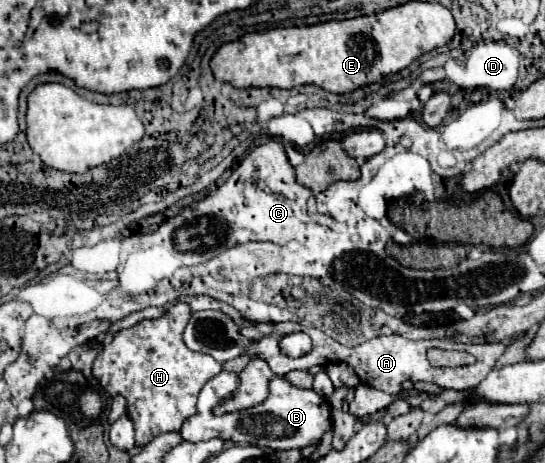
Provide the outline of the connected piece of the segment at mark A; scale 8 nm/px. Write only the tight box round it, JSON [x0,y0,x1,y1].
[224,323,506,393]

